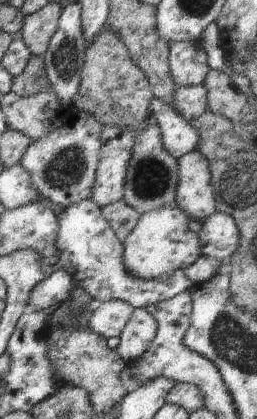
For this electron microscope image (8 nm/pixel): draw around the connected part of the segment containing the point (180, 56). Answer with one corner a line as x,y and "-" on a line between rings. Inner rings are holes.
195,42
170,43
169,70
178,87
204,84
210,71
205,51

